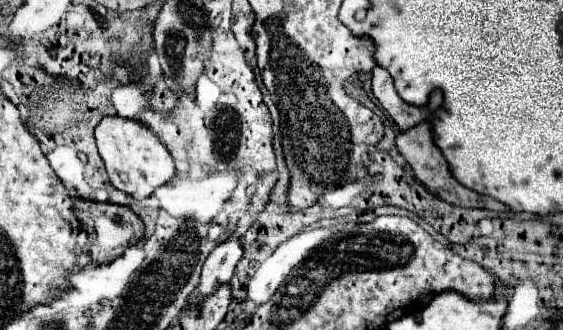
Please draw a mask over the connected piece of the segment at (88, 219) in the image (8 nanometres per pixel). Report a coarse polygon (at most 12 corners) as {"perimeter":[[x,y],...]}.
{"perimeter":[[75,199],[91,259],[109,263],[143,237],[127,207]]}

